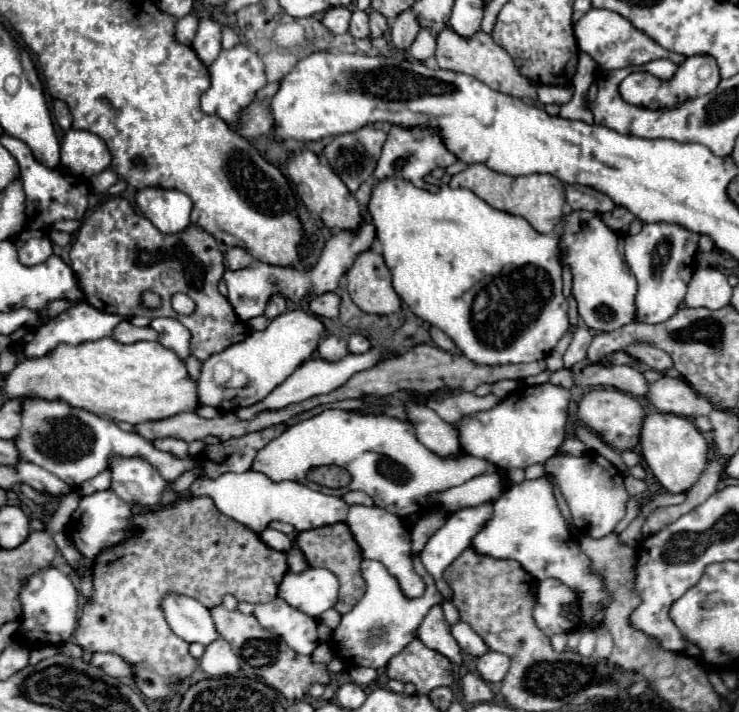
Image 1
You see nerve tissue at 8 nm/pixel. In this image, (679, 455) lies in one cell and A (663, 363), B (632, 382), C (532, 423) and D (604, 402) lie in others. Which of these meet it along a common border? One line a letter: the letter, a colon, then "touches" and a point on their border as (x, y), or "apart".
A: apart
B: apart
C: apart
D: touches (641, 430)

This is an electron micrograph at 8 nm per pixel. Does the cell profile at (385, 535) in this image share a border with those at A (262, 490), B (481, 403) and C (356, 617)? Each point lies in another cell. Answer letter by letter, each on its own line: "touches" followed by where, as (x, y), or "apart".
A: touches (347, 513)
B: apart
C: touches (397, 580)

